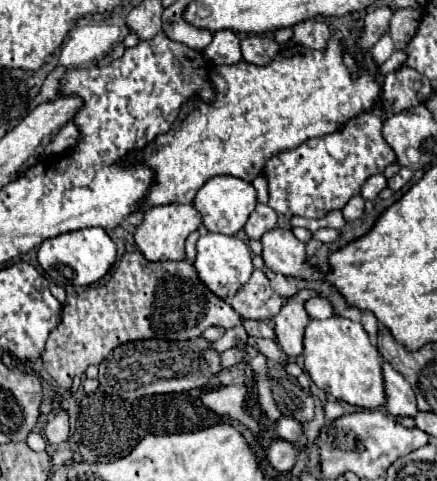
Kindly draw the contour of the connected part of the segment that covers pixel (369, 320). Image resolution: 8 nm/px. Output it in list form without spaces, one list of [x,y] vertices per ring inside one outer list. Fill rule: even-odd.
[[[365,310],[365,312],[363,312],[363,316],[361,316],[361,324],[363,324],[365,332],[367,332],[371,338],[375,338],[375,336],[377,336],[377,332],[379,332],[379,322],[377,322],[377,318],[373,316],[373,312]]]

